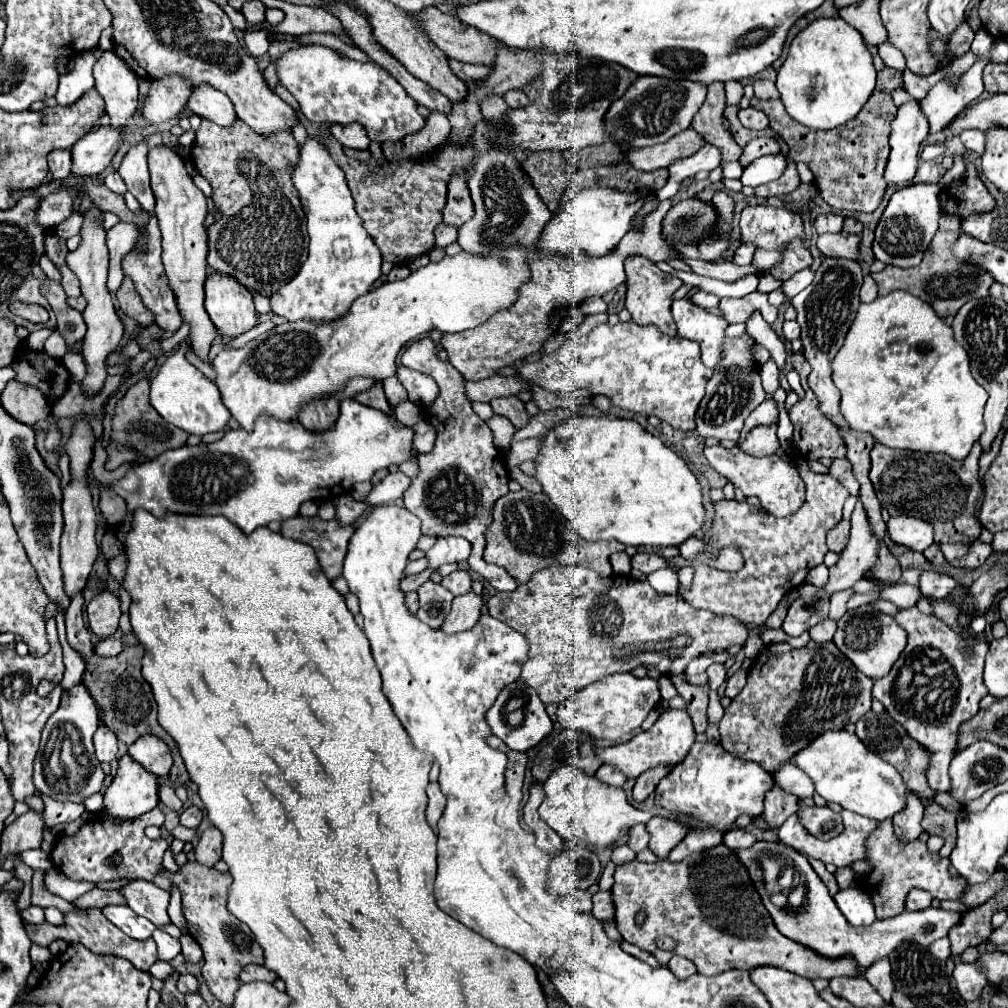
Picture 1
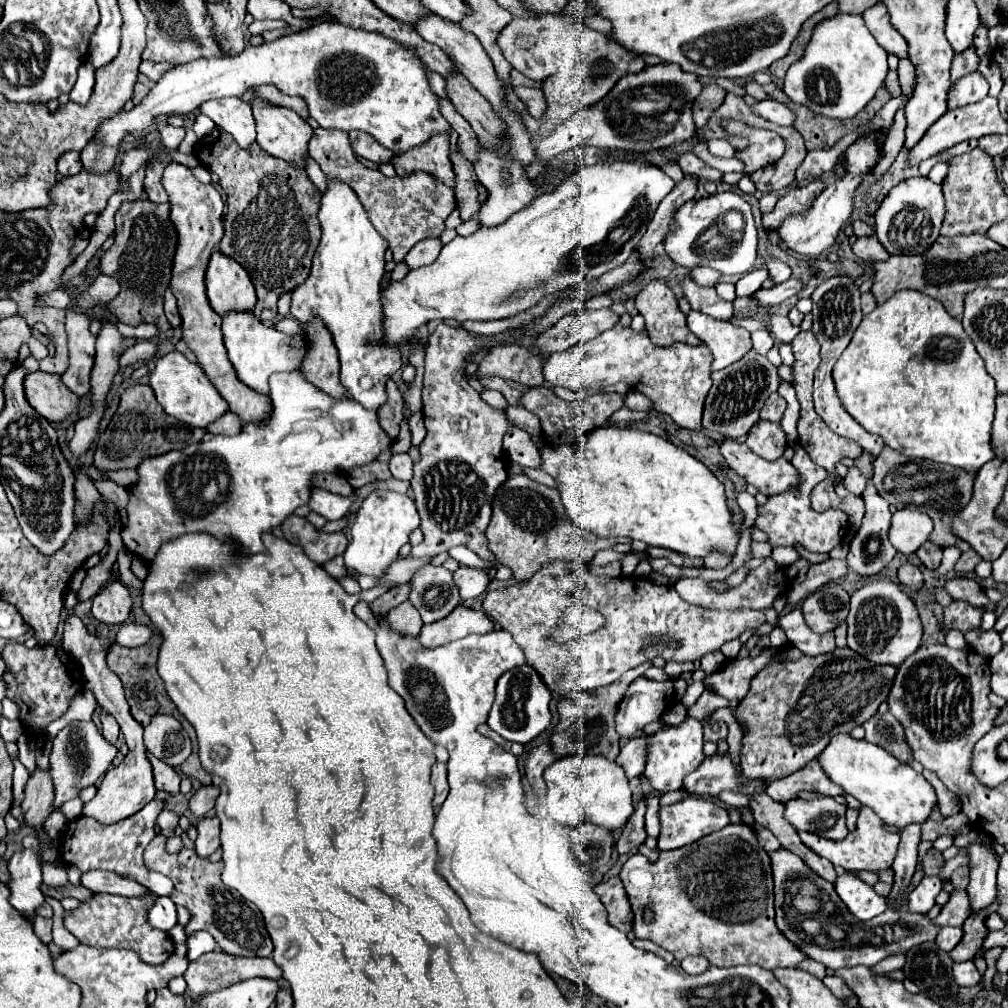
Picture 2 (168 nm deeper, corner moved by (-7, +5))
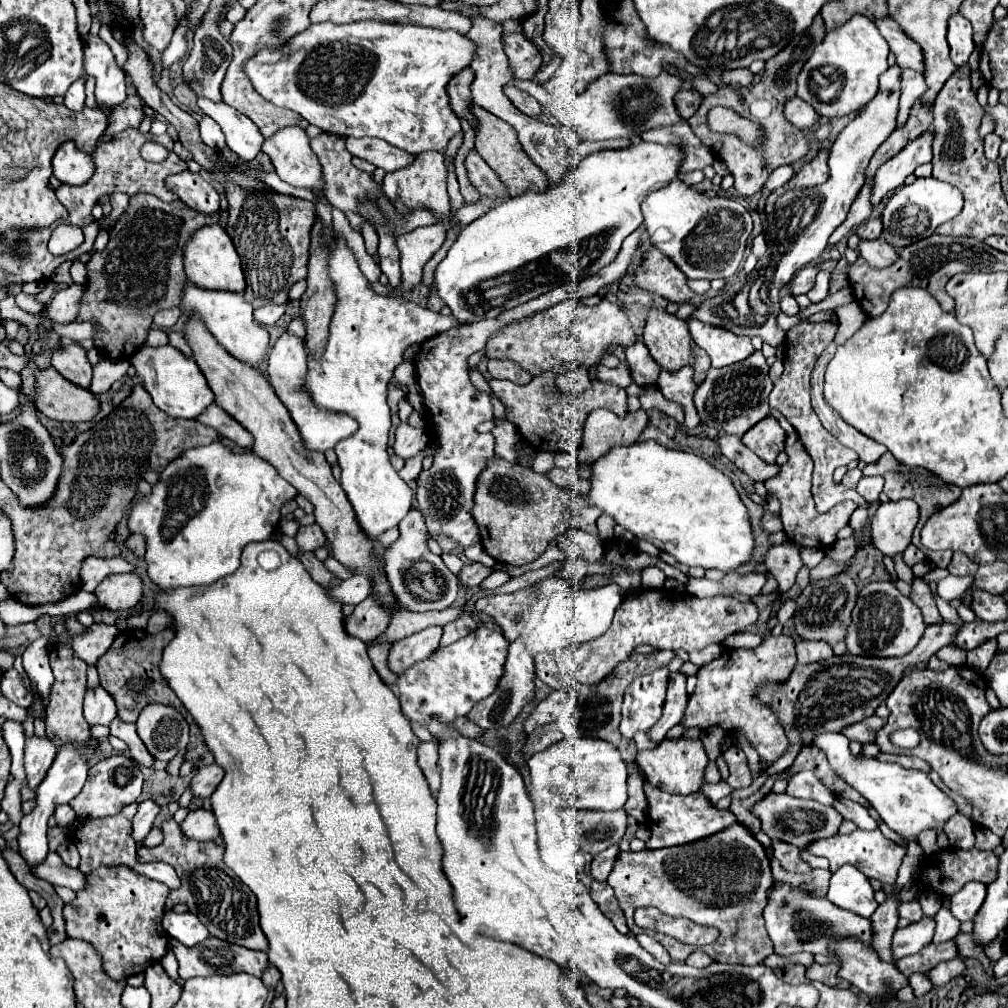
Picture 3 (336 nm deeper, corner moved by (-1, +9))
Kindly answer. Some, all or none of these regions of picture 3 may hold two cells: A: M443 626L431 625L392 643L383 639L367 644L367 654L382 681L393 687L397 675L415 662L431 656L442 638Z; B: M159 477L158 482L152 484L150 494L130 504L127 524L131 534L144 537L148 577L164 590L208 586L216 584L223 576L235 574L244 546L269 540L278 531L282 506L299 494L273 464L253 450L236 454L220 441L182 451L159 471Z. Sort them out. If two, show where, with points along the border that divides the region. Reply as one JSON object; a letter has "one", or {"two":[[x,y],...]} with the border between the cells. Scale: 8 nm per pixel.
{"A":{"two":[[393,643],[390,646],[386,660],[388,667],[396,675]]},"B":"one"}

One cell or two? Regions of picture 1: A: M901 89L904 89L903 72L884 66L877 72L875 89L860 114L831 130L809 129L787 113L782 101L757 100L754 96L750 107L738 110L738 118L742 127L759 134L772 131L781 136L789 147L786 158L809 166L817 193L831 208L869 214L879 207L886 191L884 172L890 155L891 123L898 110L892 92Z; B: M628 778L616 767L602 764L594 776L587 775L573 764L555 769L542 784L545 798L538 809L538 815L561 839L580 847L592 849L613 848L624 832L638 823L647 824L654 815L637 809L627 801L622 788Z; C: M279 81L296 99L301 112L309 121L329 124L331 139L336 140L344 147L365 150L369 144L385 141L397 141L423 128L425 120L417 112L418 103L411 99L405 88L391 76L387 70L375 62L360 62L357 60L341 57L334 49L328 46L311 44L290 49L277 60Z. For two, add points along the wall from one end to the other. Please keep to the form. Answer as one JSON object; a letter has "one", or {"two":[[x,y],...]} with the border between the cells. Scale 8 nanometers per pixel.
{"A":{"two":[[751,106],[759,109],[768,118],[769,130]]},"B":{"two":[[594,776],[607,784],[621,787]]},"C":{"two":[[329,124],[331,122],[358,122],[364,128],[371,141]]}}

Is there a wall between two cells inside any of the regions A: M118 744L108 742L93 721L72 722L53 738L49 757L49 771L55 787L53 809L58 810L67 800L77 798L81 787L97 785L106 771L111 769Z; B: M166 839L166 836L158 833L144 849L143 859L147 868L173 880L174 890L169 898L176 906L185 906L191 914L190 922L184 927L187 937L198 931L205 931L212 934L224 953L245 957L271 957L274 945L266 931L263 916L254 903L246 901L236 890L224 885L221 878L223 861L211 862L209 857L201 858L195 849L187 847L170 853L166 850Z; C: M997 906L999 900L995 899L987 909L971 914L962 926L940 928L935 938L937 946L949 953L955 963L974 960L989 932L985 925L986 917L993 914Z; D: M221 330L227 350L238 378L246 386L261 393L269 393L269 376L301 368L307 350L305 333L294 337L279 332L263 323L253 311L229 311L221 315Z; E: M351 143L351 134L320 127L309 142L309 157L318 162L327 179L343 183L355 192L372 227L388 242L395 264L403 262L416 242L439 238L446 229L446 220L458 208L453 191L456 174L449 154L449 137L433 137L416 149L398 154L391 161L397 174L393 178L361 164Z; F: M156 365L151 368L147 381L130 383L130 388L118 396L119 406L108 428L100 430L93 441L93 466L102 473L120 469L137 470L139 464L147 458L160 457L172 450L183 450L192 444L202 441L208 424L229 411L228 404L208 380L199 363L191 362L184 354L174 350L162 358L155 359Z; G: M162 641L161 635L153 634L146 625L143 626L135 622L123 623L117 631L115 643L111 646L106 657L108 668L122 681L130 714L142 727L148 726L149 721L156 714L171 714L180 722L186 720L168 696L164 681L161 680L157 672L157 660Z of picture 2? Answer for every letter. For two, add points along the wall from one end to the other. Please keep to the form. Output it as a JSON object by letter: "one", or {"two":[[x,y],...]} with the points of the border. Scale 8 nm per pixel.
{"A":"one","B":"one","C":{"two":[[961,926],[962,935],[960,940],[949,953]]},"D":"one","E":{"two":[[397,176],[403,176],[414,171],[424,171],[452,189]]},"F":{"two":[[147,380],[158,403],[169,415],[190,425],[206,427]]},"G":{"two":[[154,634],[145,643],[133,647],[126,647],[117,642],[115,643]]}}

